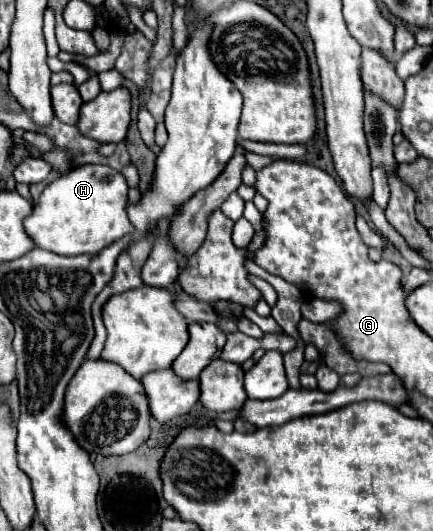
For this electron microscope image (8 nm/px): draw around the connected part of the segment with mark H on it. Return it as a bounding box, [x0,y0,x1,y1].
[25,165,135,255]

